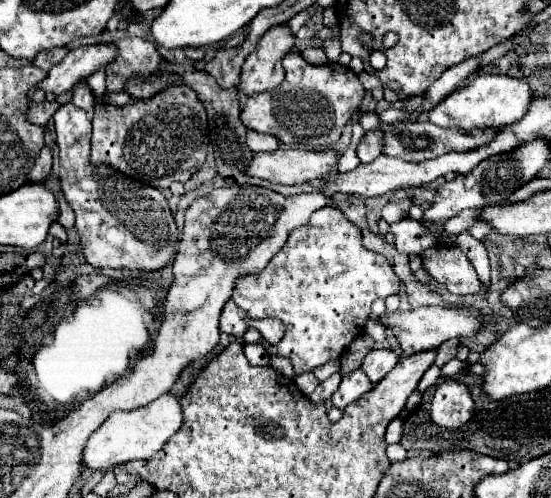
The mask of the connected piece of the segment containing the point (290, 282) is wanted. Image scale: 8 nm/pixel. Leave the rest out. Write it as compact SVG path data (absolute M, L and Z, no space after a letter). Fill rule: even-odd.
M326 206L312 214L306 226L296 228L286 244L272 256L268 266L258 274L244 274L236 278L232 300L248 312L250 318L266 318L274 316L284 322L286 334L274 346L268 344L262 334L254 328L244 332L244 342L260 342L268 354L280 354L292 360L294 372L304 374L314 370L316 366L340 358L344 348L362 334L364 322L370 316L370 306L376 298L388 298L390 294L398 294L400 278L394 274L390 262L382 254L374 254L362 244L362 230L352 224L338 208Z

